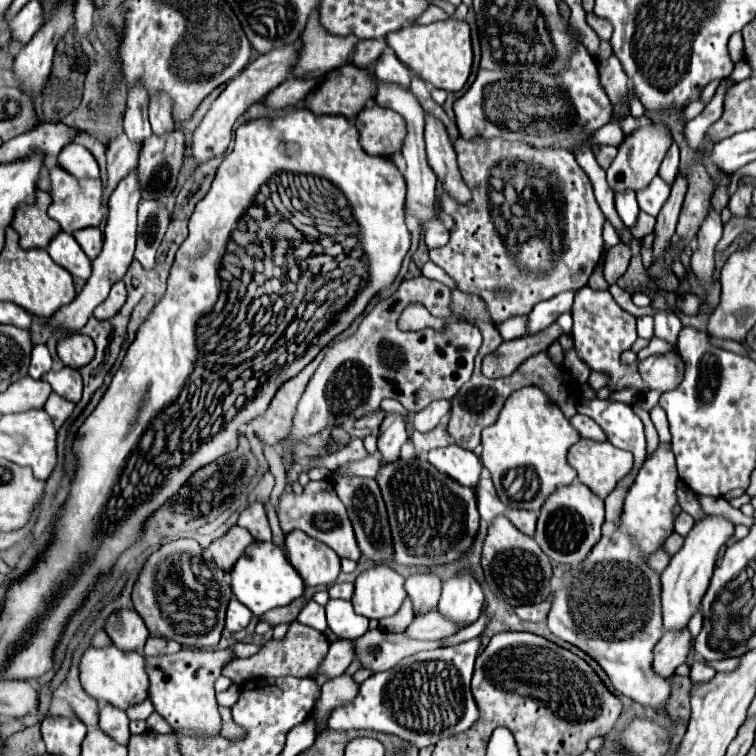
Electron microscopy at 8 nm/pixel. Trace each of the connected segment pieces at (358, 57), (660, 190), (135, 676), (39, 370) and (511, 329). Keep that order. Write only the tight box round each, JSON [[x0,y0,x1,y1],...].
[[352,40,386,66],[636,176,670,217],[80,644,150,710],[28,344,52,380],[498,316,528,340]]

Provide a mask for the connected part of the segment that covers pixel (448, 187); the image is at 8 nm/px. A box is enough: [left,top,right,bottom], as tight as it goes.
[426,114,470,204]

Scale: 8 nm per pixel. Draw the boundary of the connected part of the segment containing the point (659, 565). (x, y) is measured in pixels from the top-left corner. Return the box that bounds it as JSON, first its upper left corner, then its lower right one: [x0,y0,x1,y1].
[646,548,670,574]

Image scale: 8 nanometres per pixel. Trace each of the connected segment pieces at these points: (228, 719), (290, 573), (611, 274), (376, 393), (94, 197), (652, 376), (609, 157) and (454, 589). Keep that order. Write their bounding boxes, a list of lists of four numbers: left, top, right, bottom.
[[220,706,242,738],[232,542,304,616],[604,242,632,284],[280,276,482,466],[48,166,104,234],[640,350,685,392],[596,146,618,170],[438,570,484,624]]

